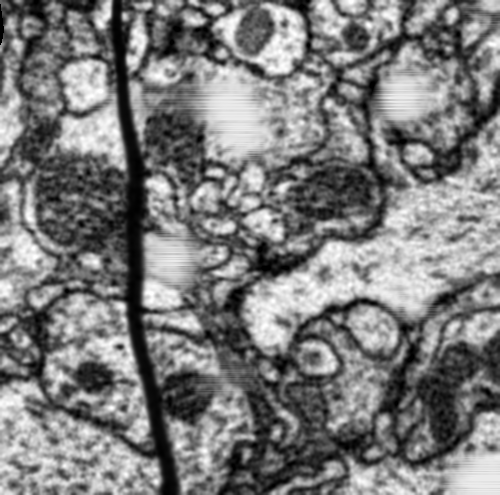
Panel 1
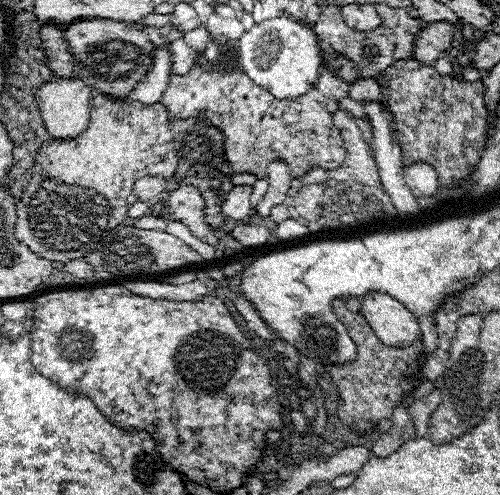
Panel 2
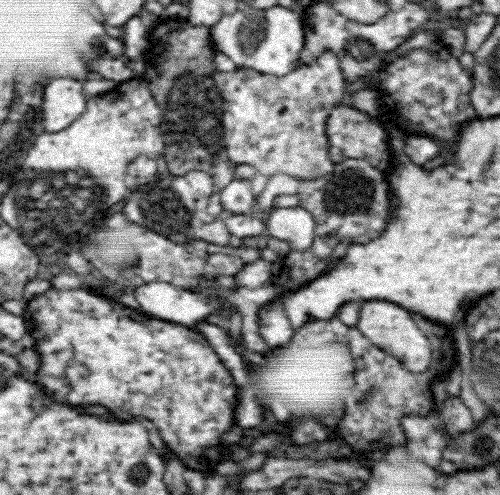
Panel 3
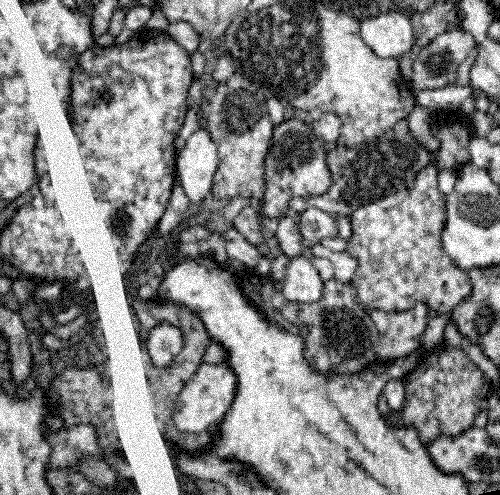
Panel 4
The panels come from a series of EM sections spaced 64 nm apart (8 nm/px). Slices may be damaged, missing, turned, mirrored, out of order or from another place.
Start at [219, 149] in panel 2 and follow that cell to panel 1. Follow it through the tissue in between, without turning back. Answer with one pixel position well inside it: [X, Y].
[175, 128]

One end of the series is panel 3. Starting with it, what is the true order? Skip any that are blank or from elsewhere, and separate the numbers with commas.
3, 4, 1, 2

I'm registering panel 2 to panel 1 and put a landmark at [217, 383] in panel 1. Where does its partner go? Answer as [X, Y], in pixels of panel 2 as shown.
[234, 351]

